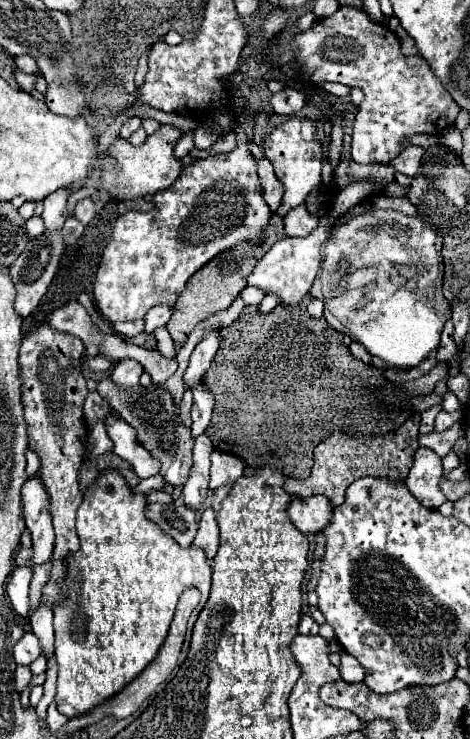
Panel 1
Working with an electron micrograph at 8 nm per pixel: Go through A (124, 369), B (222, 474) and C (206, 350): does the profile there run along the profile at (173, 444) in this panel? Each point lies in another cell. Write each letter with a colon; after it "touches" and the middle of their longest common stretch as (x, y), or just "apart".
A: touches (119, 386)
B: apart
C: touches (183, 374)

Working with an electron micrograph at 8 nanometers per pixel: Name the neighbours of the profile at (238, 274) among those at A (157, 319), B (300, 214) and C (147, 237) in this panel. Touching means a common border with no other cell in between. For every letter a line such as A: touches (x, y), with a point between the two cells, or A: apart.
A: touches (170, 317)
B: touches (283, 226)
C: touches (219, 253)

